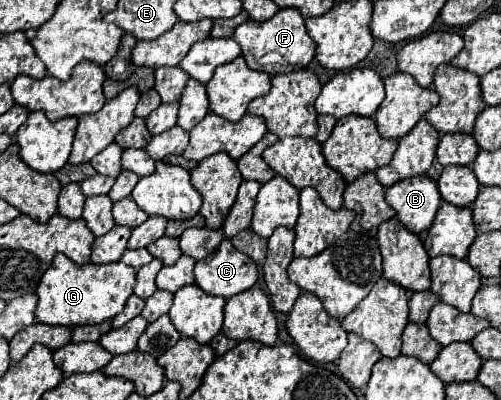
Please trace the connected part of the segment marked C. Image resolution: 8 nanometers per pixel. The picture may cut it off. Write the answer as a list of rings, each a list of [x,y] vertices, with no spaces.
[[[225,238],[211,256],[195,264],[195,284],[221,298],[249,290],[257,278],[257,264],[247,254],[235,250],[229,238]]]

